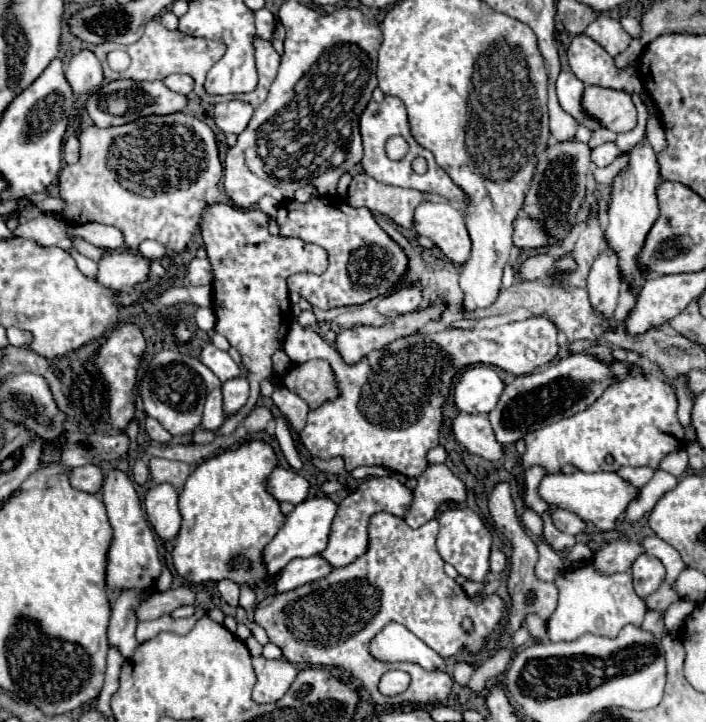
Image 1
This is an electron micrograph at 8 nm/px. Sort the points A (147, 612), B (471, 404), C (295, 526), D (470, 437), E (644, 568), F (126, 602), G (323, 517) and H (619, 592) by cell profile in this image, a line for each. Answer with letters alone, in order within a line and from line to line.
A
B
C G
D
E
F
H

